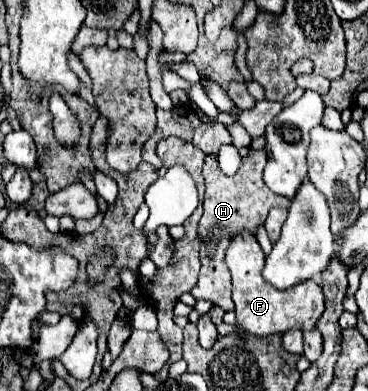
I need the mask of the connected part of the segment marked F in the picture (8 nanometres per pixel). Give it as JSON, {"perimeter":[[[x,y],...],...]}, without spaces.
{"perimeter":[[[241,230],[239,234],[235,234],[235,238],[227,248],[225,264],[231,270],[231,278],[233,278],[233,302],[235,302],[239,328],[247,330],[253,336],[269,336],[277,332],[283,334],[293,328],[297,330],[315,328],[317,320],[325,310],[323,288],[313,280],[299,282],[297,286],[291,286],[287,290],[277,290],[269,282],[265,282],[261,276],[265,254],[249,230]]]}

